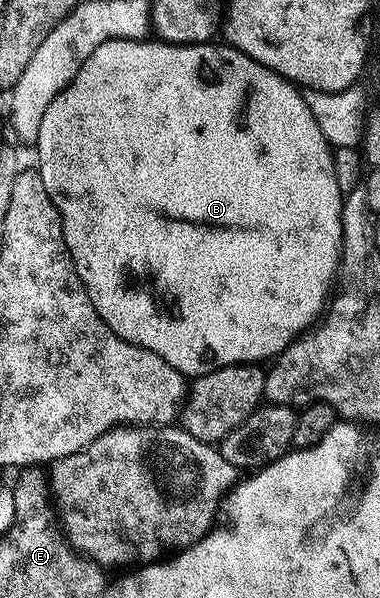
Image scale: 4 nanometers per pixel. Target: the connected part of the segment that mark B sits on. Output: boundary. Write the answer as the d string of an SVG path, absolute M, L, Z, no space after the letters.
M142 39L139 41L108 41L95 47L95 51L91 51L91 55L87 55L87 59L79 67L75 79L71 79L71 83L67 83L67 87L63 87L63 91L59 91L59 95L55 95L55 99L51 99L51 103L47 103L47 111L43 111L43 119L39 123L39 135L35 142L36 168L43 179L43 187L47 187L47 195L51 195L51 203L55 203L55 207L59 211L67 251L75 263L75 271L79 275L95 311L99 311L99 319L103 319L103 323L107 323L107 327L111 327L111 331L115 331L115 335L119 335L119 339L129 341L132 345L138 345L159 355L159 359L171 363L171 367L175 367L175 371L184 373L189 379L202 377L204 373L210 373L228 365L265 363L265 360L268 362L270 359L276 358L277 354L282 353L292 341L296 341L322 316L323 310L330 300L331 290L334 288L335 278L338 276L341 264L343 194L339 191L339 183L335 183L333 149L323 135L323 131L319 131L319 123L315 123L315 115L311 115L311 107L305 102L304 92L292 81L263 67L263 63L251 59L245 53L240 53L232 45L217 44L175 45L160 39Z

